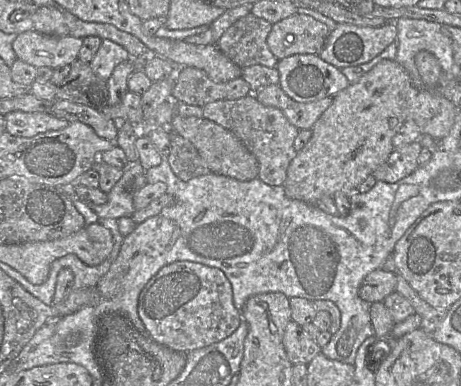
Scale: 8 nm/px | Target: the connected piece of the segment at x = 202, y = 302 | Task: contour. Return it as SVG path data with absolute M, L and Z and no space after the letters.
M176 261L162 267L141 291L138 315L148 335L158 344L181 353L188 353L217 343L230 336L243 322L233 303L230 282L218 268L192 261Z

